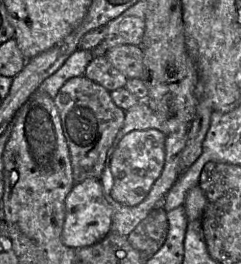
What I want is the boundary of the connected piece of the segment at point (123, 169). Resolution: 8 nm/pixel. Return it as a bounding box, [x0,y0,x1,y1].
[110,129,165,207]

